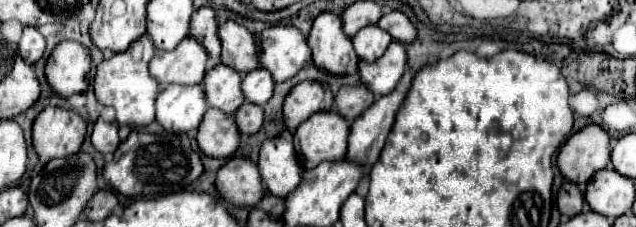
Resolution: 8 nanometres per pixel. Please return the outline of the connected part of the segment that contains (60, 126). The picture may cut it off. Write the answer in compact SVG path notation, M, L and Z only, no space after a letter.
M46 107L34 121L32 145L40 161L48 163L54 157L78 153L86 135L84 119L60 107Z

